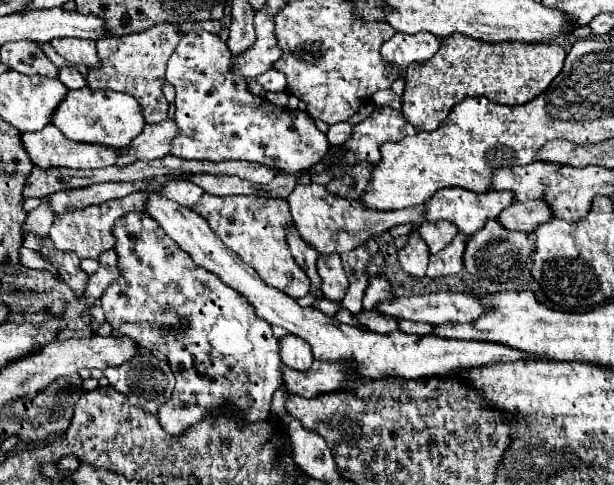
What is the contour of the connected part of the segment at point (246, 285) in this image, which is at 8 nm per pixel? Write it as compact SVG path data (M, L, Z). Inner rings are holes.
M150 187L150 203L148 213L152 219L160 223L160 227L166 231L170 239L178 243L182 251L186 251L198 267L214 273L224 285L238 291L246 301L254 307L256 315L268 321L270 325L284 327L288 333L302 337L310 343L312 353L318 361L338 361L338 359L356 359L358 371L362 371L362 377L368 379L380 379L388 375L398 375L404 379L422 379L422 377L444 377L444 375L456 375L460 371L486 367L492 363L510 363L510 361L538 361L540 357L534 353L516 351L512 347L504 347L500 343L490 341L462 341L462 339L446 339L438 335L408 335L402 331L394 333L374 333L364 331L354 325L344 325L336 321L334 317L324 315L322 311L314 307L300 307L296 299L290 295L276 291L274 287L268 287L260 275L248 267L238 255L224 247L224 243L210 231L206 219L202 219L198 213L194 213L188 207L178 207L178 203L170 203L168 199L162 199L158 195L158 187Z

